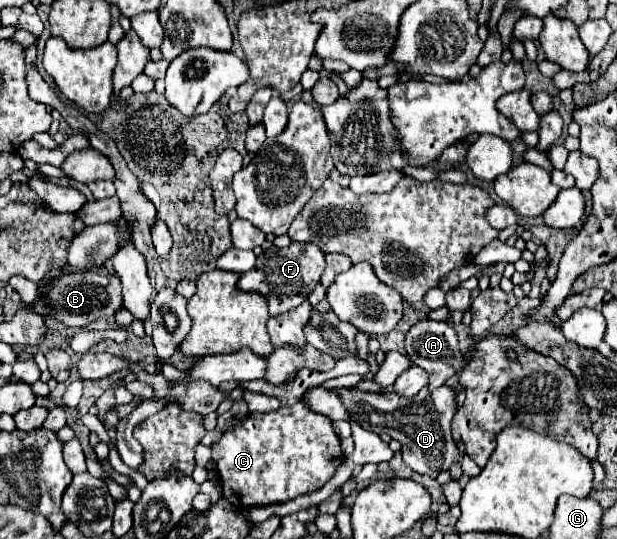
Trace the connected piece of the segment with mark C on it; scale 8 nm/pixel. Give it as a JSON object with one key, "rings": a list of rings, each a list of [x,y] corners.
{"rings":[[[305,402],[267,414],[249,414],[211,446],[223,498],[237,510],[271,506],[321,490],[345,460],[331,420],[311,412]]]}

